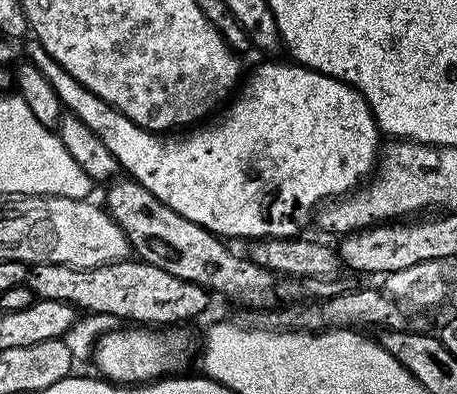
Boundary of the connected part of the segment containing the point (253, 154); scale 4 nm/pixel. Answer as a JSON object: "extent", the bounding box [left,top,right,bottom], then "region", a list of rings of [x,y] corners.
{"extent":[24,38,382,240],"region":[[[32,38],[28,42],[24,48],[28,56],[25,57],[34,67],[42,70],[46,78],[50,78],[50,86],[58,90],[58,98],[65,109],[82,118],[82,122],[86,122],[86,126],[90,126],[90,130],[94,130],[94,134],[106,142],[110,154],[114,154],[121,169],[131,179],[146,186],[154,198],[170,206],[170,210],[182,214],[182,218],[190,218],[190,222],[221,238],[287,240],[299,237],[300,224],[307,220],[309,223],[317,205],[359,188],[371,177],[378,163],[382,133],[376,126],[363,94],[341,80],[295,62],[258,65],[249,76],[247,73],[239,89],[240,97],[238,92],[231,101],[232,109],[209,132],[196,132],[193,136],[184,136],[179,140],[176,137],[179,135],[147,132],[145,128],[130,122],[130,118],[114,110],[114,106],[102,102],[98,94],[90,94],[90,90],[66,74],[66,70],[62,70],[62,66],[58,66],[58,62],[46,54],[39,40]]]}

